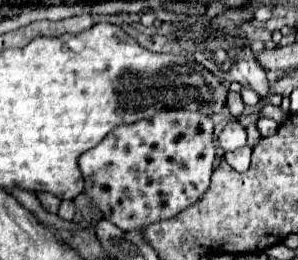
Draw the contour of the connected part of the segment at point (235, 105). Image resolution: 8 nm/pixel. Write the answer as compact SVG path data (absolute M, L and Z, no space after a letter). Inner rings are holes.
M230 92L230 94L228 94L226 106L228 106L228 110L230 110L230 114L232 114L234 118L238 118L238 116L244 112L244 102L242 102L242 98L240 98L238 92Z

